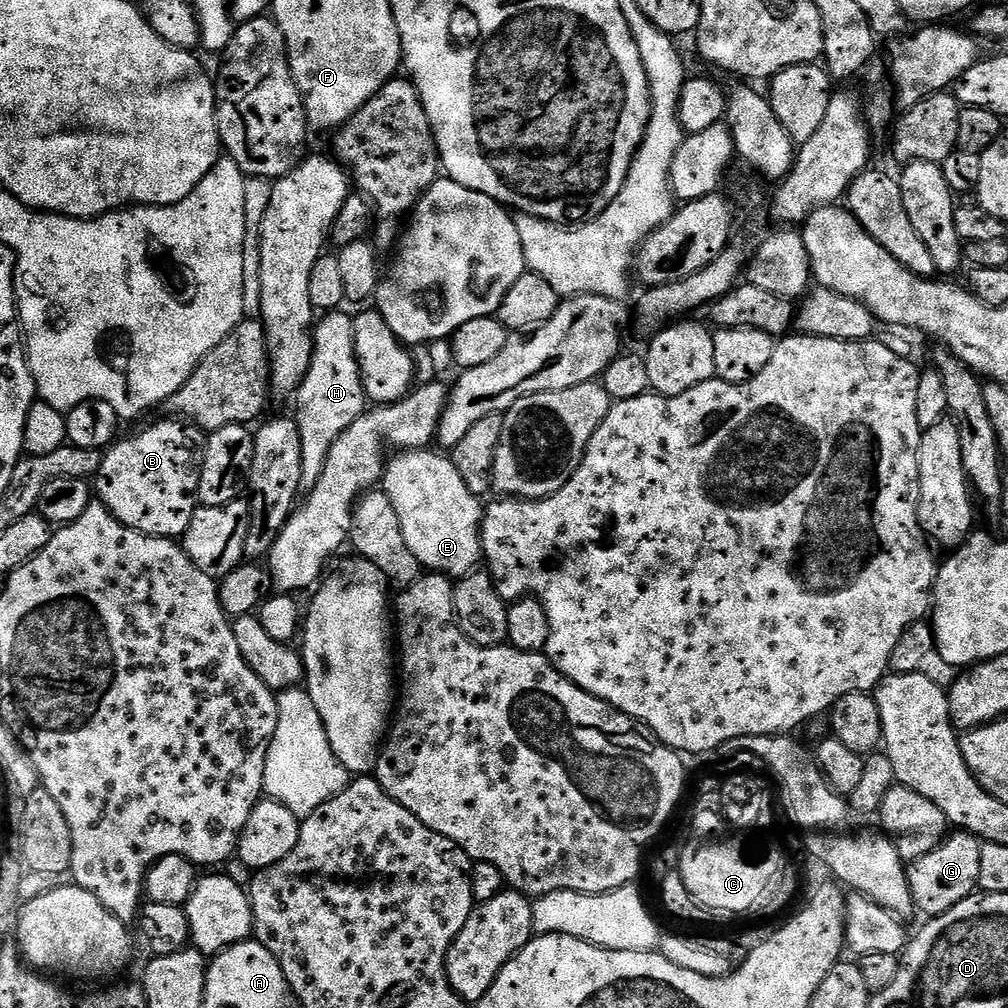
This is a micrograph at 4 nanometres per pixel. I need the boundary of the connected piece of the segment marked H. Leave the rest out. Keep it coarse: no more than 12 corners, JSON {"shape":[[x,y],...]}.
{"shape":[[352,316],[313,327],[311,364],[294,393],[302,482],[366,411]]}

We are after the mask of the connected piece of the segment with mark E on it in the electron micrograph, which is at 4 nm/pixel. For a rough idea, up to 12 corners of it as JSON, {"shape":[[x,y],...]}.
{"shape":[[439,451],[387,461],[410,554],[429,573],[481,563],[481,501]]}

